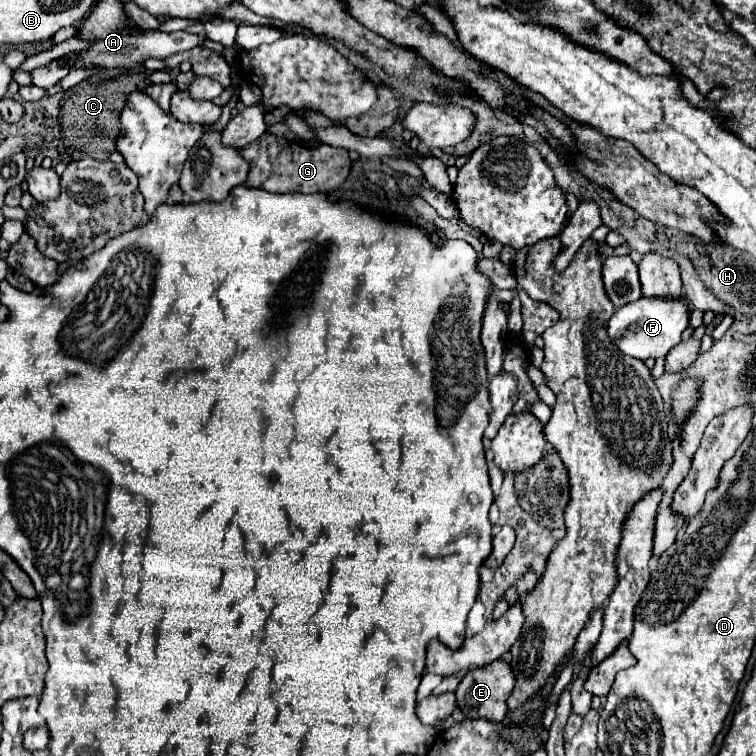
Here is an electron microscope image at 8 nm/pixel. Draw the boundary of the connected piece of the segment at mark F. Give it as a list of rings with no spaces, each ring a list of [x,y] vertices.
[[[641,297],[639,301],[623,305],[619,311],[615,311],[611,321],[607,323],[607,335],[623,355],[643,361],[659,359],[665,357],[681,341],[681,333],[685,331],[687,321],[689,313],[685,301],[659,301],[655,297],[653,299]]]

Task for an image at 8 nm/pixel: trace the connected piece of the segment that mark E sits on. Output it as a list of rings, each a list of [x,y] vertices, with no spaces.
[[[495,661],[487,665],[487,669],[471,669],[467,675],[461,679],[457,687],[457,707],[467,719],[487,719],[491,723],[501,723],[505,713],[507,713],[507,697],[515,687],[515,675],[505,661]]]

